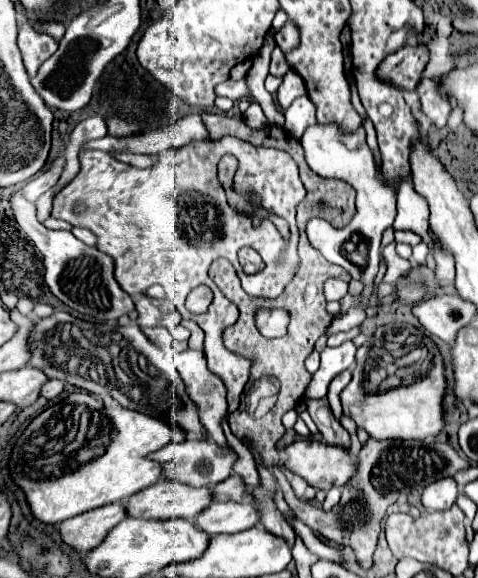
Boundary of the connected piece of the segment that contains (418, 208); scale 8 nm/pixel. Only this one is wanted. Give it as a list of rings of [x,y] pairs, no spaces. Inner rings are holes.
[[[408,180],[400,182],[398,190],[398,214],[392,224],[394,230],[412,230],[422,236],[422,240],[432,248],[432,238],[428,234],[428,202],[420,196]]]

